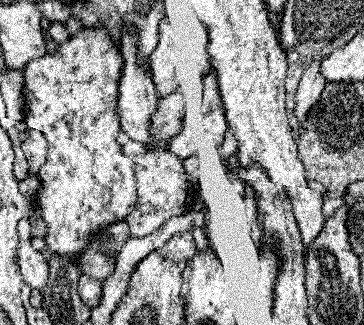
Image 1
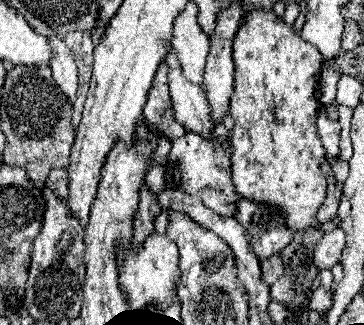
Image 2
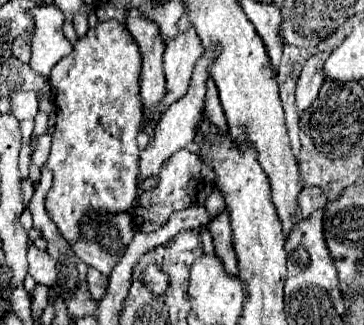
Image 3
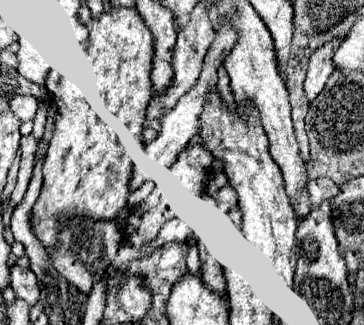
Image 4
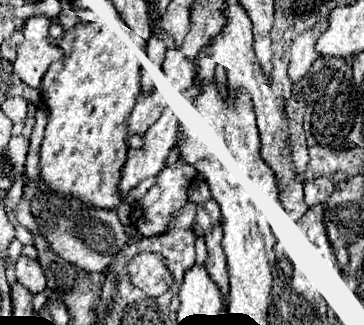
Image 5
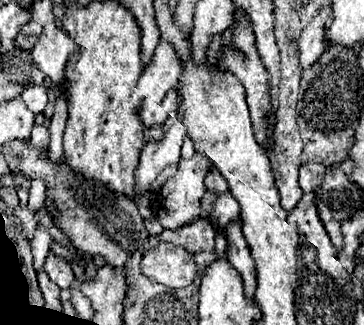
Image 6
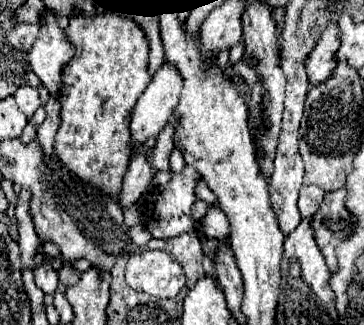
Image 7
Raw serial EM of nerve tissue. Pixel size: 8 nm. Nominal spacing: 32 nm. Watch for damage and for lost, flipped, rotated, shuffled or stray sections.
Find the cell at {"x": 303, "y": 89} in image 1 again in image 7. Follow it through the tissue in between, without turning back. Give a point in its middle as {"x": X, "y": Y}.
{"x": 321, "y": 63}

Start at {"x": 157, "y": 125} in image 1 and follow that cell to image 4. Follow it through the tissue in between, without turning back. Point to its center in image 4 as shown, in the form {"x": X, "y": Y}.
{"x": 181, "y": 126}

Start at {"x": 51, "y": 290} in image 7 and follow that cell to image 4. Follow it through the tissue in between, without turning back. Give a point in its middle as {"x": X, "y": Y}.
{"x": 24, "y": 281}

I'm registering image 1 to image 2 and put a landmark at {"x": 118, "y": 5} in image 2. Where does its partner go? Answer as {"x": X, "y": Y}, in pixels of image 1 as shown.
{"x": 267, "y": 16}

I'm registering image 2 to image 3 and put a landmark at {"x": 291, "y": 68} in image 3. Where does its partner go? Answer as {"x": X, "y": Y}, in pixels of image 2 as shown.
{"x": 80, "y": 50}

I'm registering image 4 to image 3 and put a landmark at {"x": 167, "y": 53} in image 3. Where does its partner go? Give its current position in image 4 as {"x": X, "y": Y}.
{"x": 177, "y": 44}

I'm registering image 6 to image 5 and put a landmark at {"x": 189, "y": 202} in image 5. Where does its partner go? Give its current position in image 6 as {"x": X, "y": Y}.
{"x": 205, "y": 192}

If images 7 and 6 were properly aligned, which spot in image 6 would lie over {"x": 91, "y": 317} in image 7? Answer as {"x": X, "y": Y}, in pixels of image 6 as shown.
{"x": 107, "y": 311}

